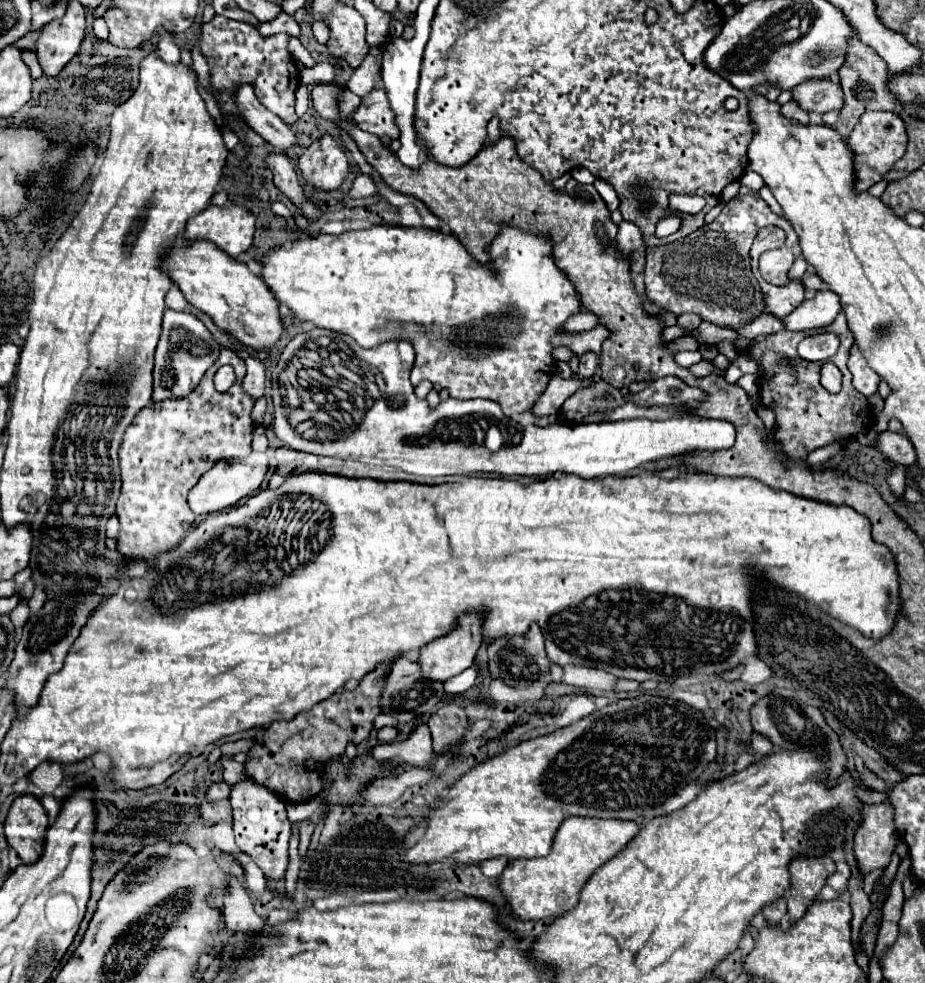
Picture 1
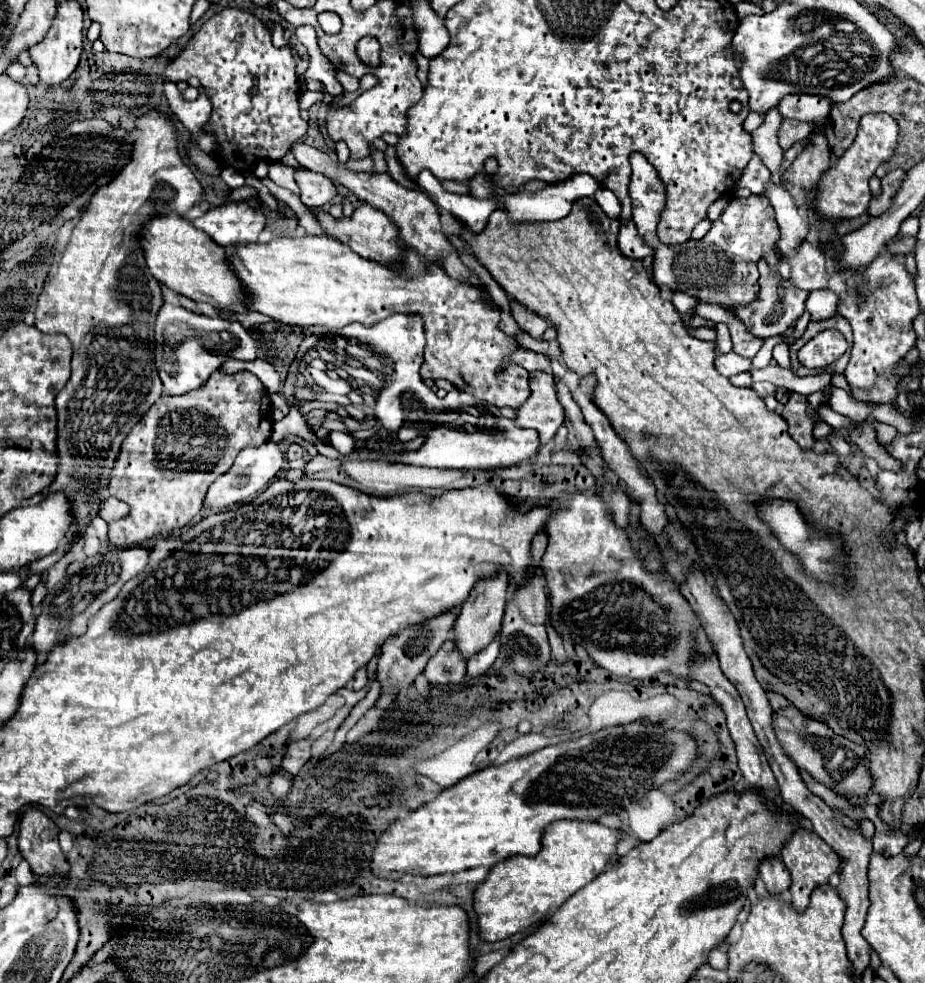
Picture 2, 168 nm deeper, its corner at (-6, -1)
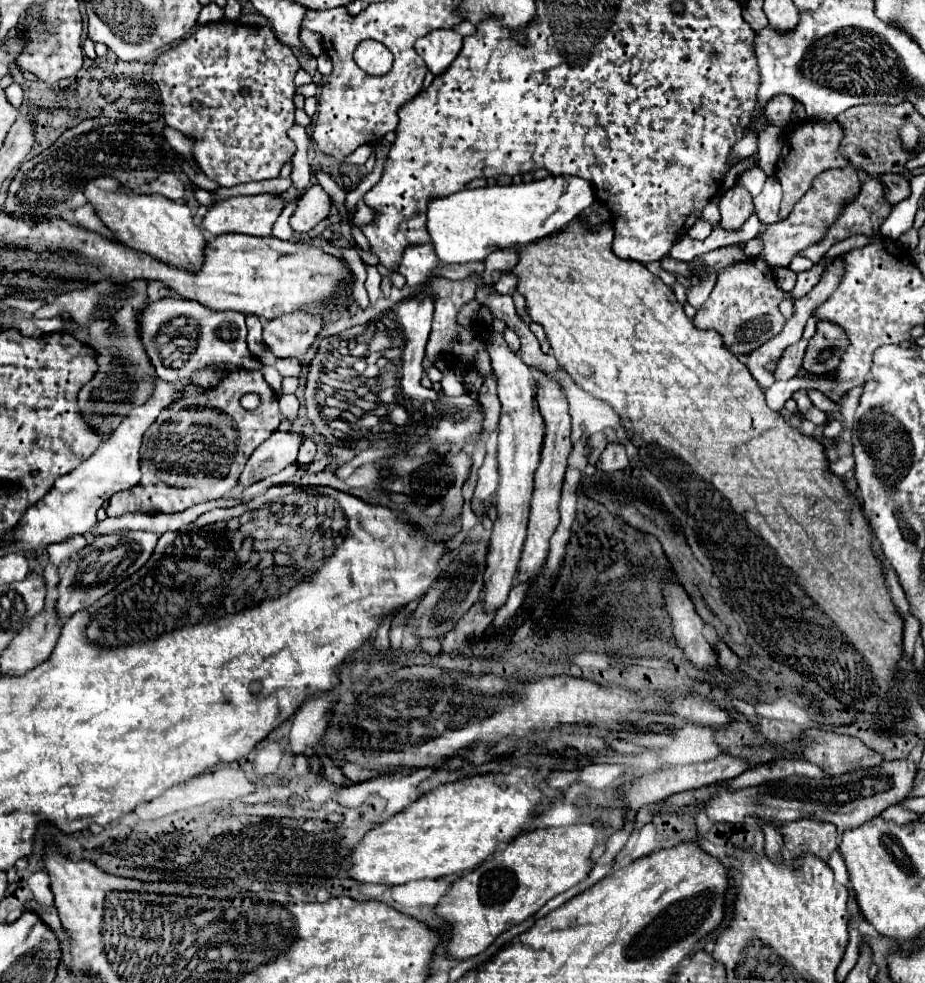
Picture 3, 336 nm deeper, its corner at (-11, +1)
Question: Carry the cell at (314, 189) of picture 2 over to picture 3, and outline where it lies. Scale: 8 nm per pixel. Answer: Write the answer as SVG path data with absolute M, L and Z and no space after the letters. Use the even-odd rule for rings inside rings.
M314 183L314 185L312 185L310 189L306 189L306 193L300 197L294 215L290 217L292 229L298 231L298 233L306 233L306 231L314 229L322 219L328 217L330 207L332 207L330 195L322 189L320 183Z

